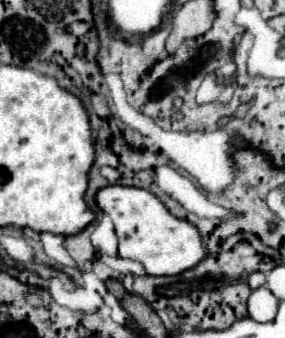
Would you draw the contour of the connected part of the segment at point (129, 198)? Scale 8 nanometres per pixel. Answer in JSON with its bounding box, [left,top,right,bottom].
[96,185,206,275]

